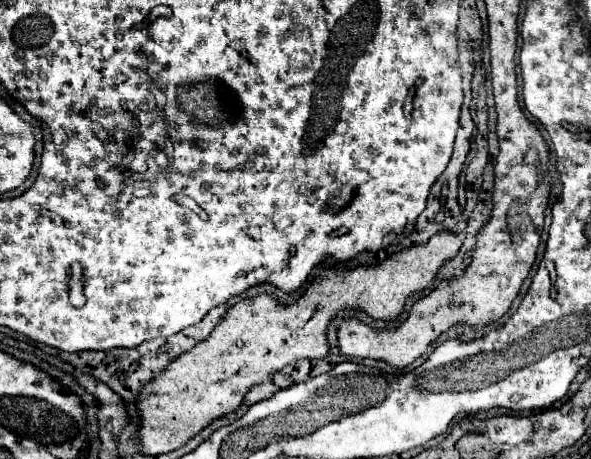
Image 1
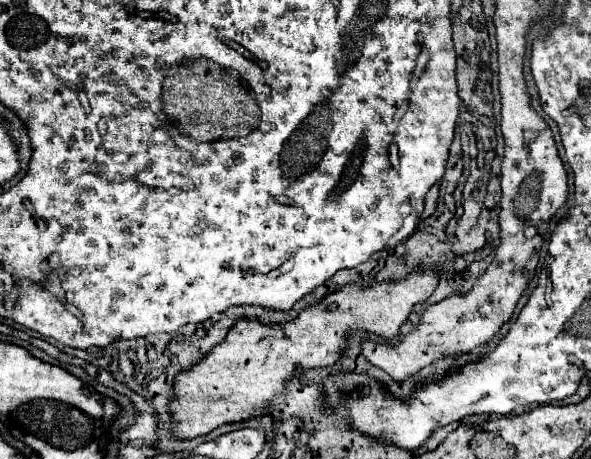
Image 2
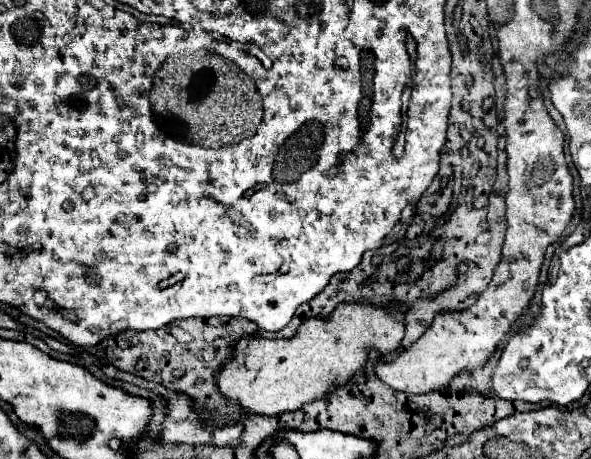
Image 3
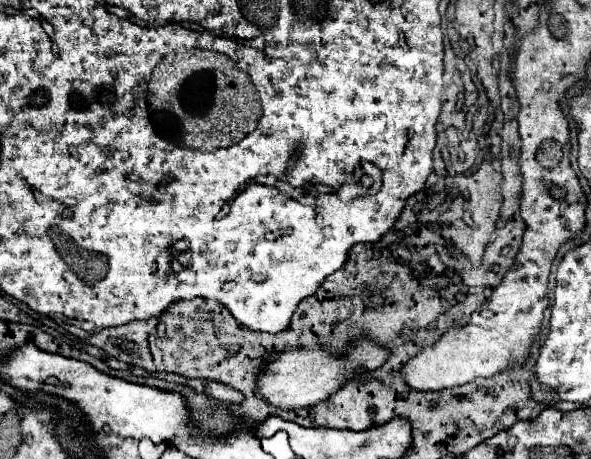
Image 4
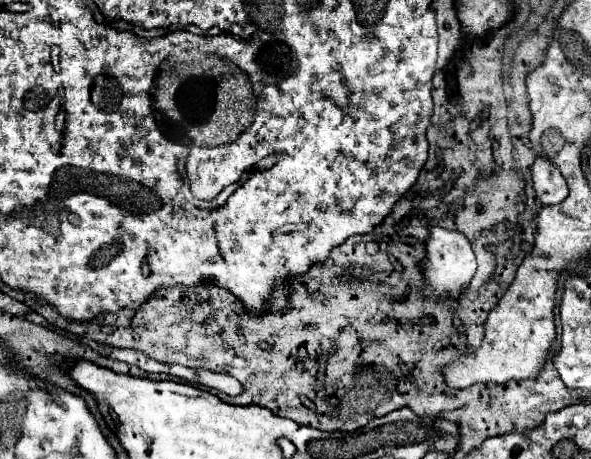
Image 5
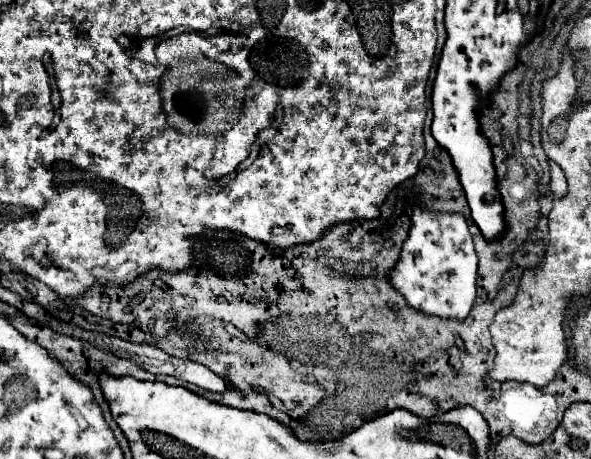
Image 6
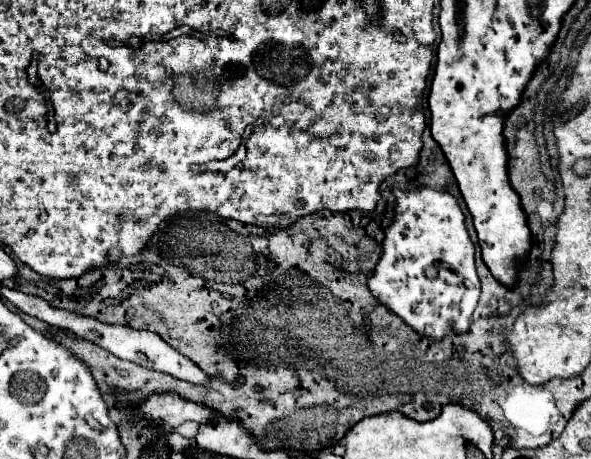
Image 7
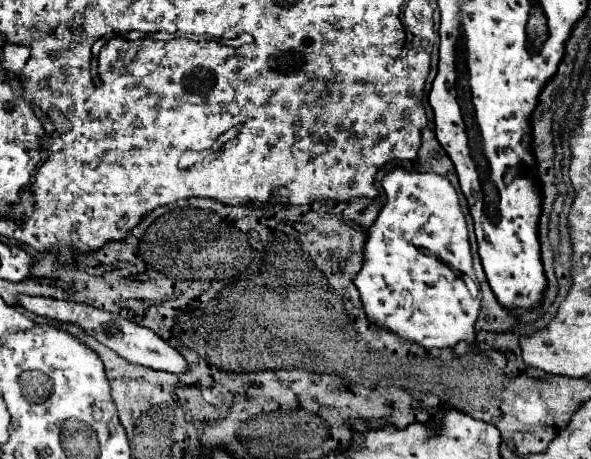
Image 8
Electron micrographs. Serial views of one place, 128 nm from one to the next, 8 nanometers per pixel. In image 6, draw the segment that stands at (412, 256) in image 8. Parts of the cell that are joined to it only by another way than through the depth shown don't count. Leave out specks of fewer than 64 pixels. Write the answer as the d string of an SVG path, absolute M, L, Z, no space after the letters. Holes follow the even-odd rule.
M414 206L408 238L402 244L402 252L394 268L388 272L388 282L404 296L404 300L410 304L412 310L438 318L464 320L470 314L476 300L476 266L478 266L476 250L462 212L440 212L428 208L422 210L420 206Z

